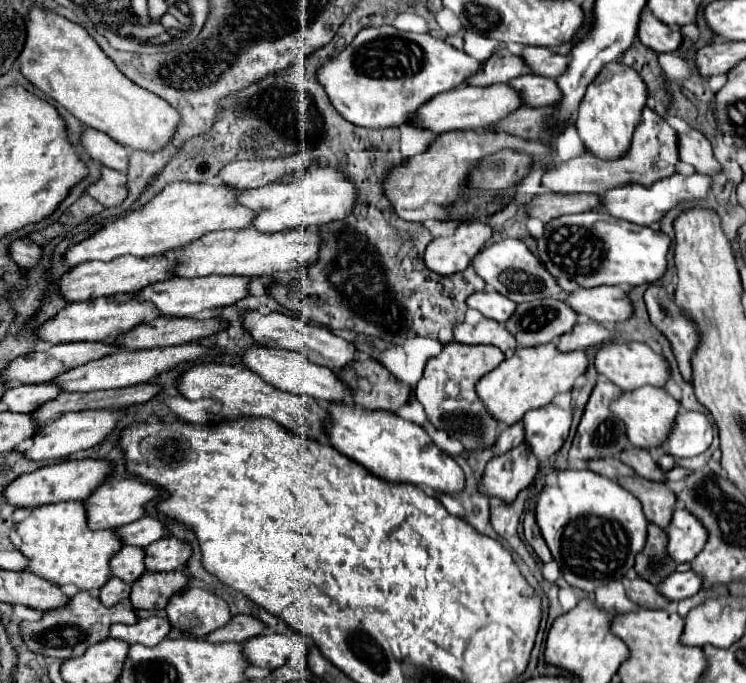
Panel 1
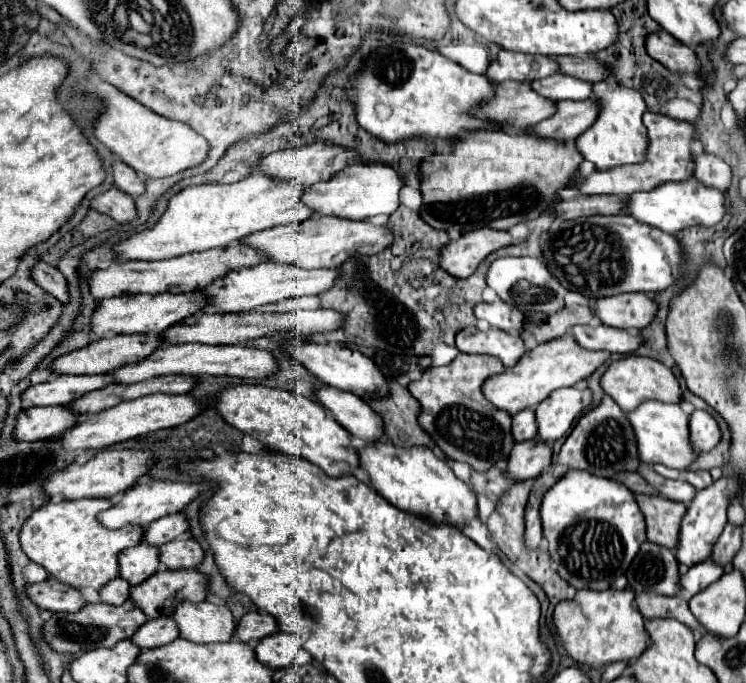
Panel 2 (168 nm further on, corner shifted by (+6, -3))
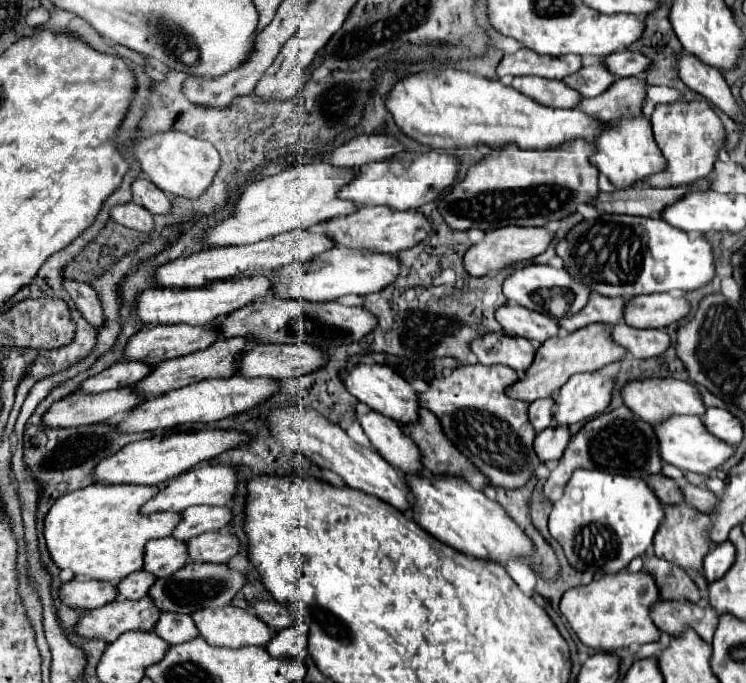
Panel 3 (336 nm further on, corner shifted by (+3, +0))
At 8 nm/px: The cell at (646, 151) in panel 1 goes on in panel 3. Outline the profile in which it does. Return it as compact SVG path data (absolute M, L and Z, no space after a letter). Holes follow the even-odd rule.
M706 100L658 104L652 114L652 130L654 140L668 162L664 172L654 174L646 180L646 184L652 188L686 186L696 182L698 178L708 176L718 158L718 150L726 142L726 130Z

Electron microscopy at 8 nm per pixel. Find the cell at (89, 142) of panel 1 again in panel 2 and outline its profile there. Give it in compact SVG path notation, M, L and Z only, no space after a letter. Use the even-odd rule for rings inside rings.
M115 159L115 161L111 163L111 169L113 169L115 185L117 185L121 191L129 193L131 197L137 197L137 195L141 195L141 193L145 191L145 181L139 179L139 177L137 177L137 171L131 169L129 165L125 165L123 161Z

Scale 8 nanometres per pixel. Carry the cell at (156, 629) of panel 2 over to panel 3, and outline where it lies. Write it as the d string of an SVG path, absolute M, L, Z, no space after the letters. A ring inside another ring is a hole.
M162 612L154 632L164 638L170 646L174 644L184 644L192 638L196 638L200 632L188 614L172 614L172 612Z

